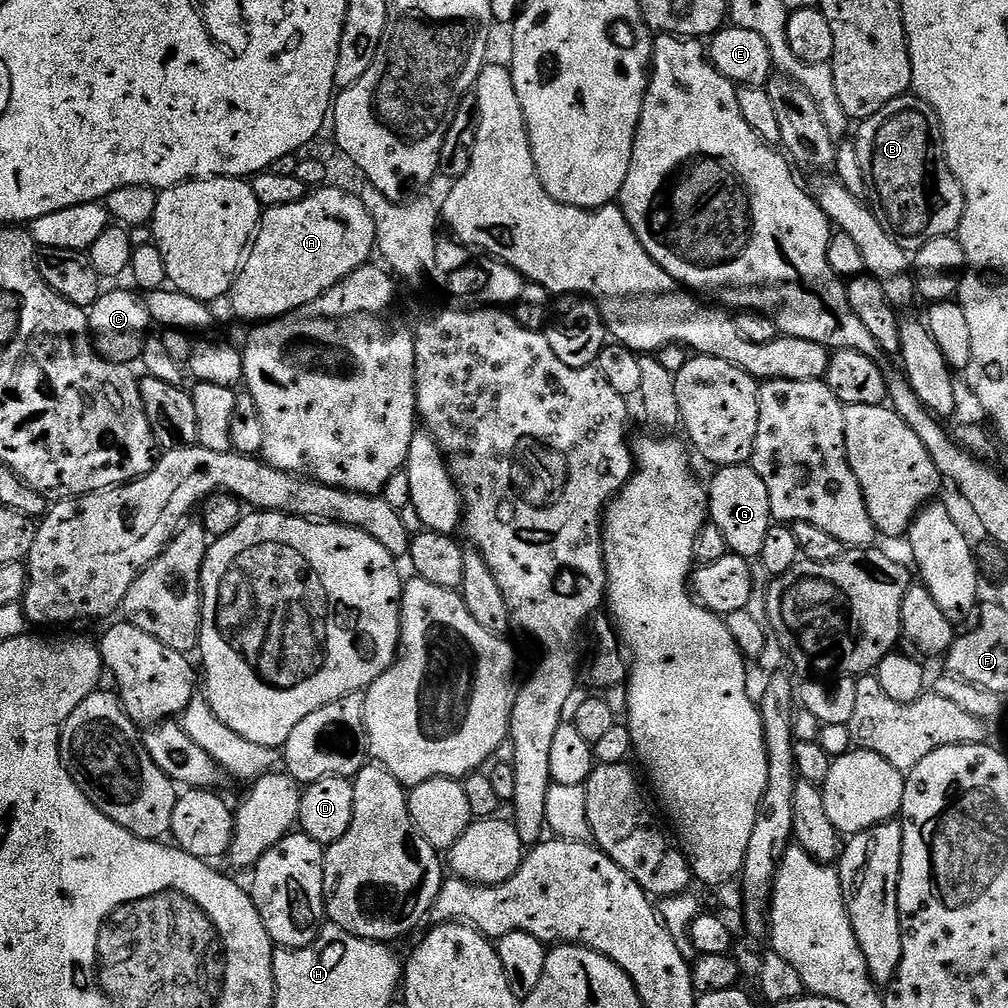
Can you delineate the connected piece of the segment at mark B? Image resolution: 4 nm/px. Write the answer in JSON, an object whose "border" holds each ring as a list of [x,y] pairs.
{"border":[[[905,94],[899,96],[894,102],[882,106],[882,110],[878,110],[878,114],[874,114],[869,120],[863,121],[857,128],[860,129],[856,132],[854,143],[858,150],[858,159],[862,161],[862,178],[866,178],[866,190],[868,191],[866,200],[871,207],[872,213],[878,218],[878,222],[882,222],[882,230],[886,230],[886,234],[890,234],[890,238],[894,238],[894,242],[898,242],[898,246],[909,250],[926,246],[926,242],[930,242],[934,238],[953,235],[962,222],[964,195],[962,194],[962,186],[958,182],[958,178],[952,173],[944,157],[944,141],[940,135],[940,119],[933,108],[925,100],[920,99],[919,96]]]}

